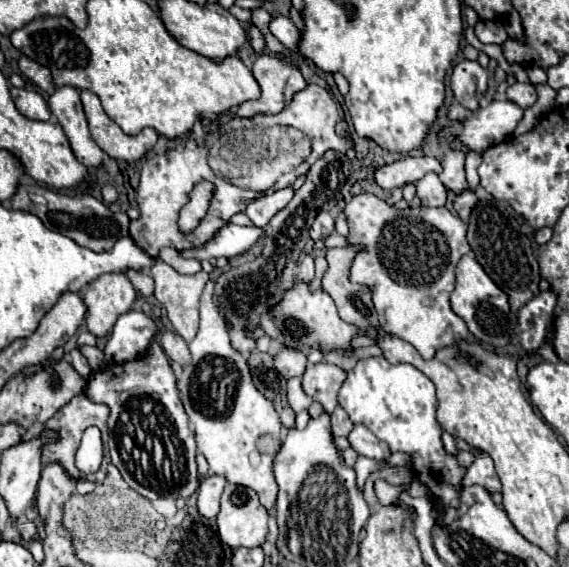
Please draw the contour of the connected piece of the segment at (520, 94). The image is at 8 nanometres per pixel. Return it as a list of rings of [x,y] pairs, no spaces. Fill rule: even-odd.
[[[517,82],[517,84],[509,86],[507,88],[507,100],[513,102],[513,104],[517,104],[523,110],[529,108],[529,106],[533,106],[535,100],[537,100],[533,84],[521,84],[521,82]]]

